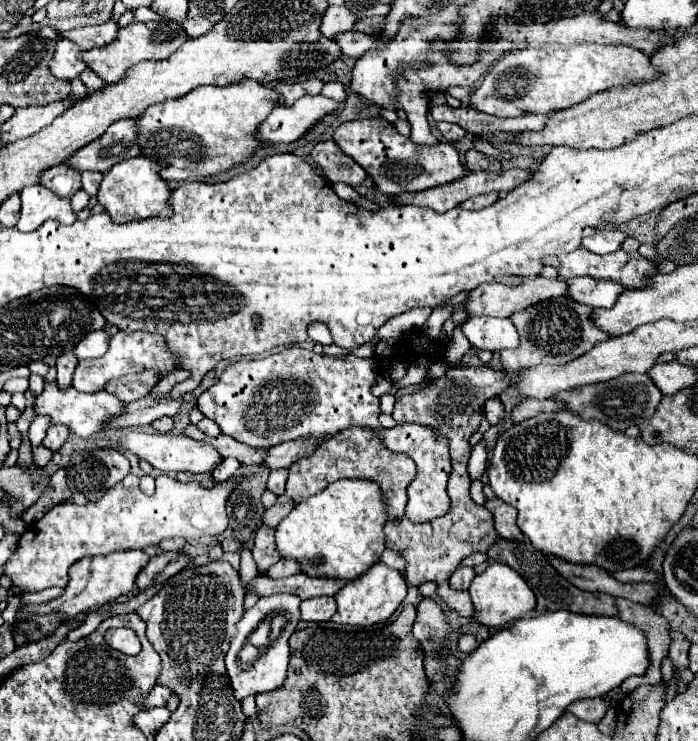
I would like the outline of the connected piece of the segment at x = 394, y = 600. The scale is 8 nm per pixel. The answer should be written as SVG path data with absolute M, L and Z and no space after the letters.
M377 562L367 570L365 576L351 580L345 588L341 588L337 592L335 602L339 608L331 620L339 622L339 624L351 624L351 626L379 624L379 622L385 622L397 610L397 606L405 600L405 596L407 596L405 578L397 570L385 566L383 562Z

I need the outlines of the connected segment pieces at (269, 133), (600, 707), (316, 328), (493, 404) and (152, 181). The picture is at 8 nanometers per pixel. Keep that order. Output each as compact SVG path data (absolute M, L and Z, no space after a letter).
M303 96L293 106L275 108L259 128L259 138L263 142L295 142L303 138L315 124L319 124L327 114L335 112L339 102L317 96Z
M593 698L593 700L577 700L569 706L569 712L575 714L579 720L591 722L591 724L599 724L601 718L607 712L607 704L601 698Z
M313 322L313 324L309 326L309 338L311 338L313 342L319 342L319 344L323 344L323 346L327 346L327 344L333 344L331 332L329 332L329 328L327 328L323 322Z
M491 398L487 404L485 404L485 416L489 420L491 426L499 424L505 416L505 410L503 410L503 402L499 398Z
M145 156L123 160L105 174L105 178L99 186L97 200L101 206L105 206L107 214L113 218L113 222L119 222L119 224L131 222L131 220L143 220L143 218L151 218L151 216L167 218L169 214L173 214L173 208L169 204L171 188L159 176L159 172L161 172L161 162L157 162L157 160L151 160Z

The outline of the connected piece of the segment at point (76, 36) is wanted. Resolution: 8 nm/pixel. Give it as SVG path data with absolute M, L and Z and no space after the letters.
M109 20L99 26L87 26L87 28L61 32L61 36L69 38L77 46L81 46L81 50L91 50L91 48L101 48L101 46L109 44L117 36L117 28L119 26L113 20Z

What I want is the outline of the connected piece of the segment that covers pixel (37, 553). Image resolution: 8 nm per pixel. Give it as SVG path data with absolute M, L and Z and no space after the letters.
M129 474L125 480L109 488L99 500L87 502L83 506L73 502L63 502L51 508L39 522L31 524L23 536L19 538L21 544L13 552L13 556L5 562L5 574L13 580L13 586L25 590L25 592L37 592L51 586L63 588L67 584L67 570L71 564L85 556L107 556L117 550L133 550L133 548L145 548L151 544L159 544L163 538L185 538L195 540L201 536L219 536L227 524L227 498L231 490L235 490L237 480L231 478L223 484L213 484L211 488L203 488L199 482L177 482L175 478L161 474L157 476L157 492L155 496L145 496L139 490L139 476Z

